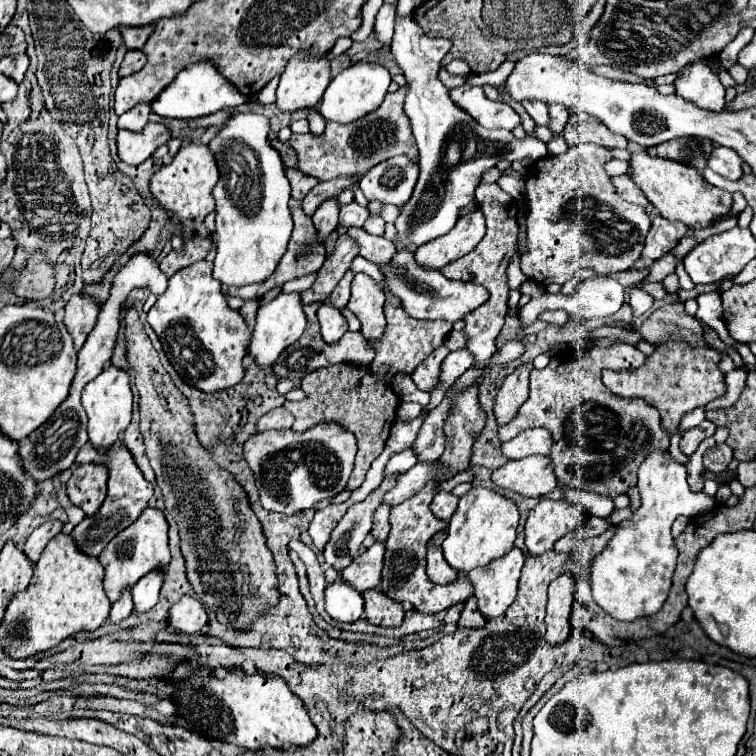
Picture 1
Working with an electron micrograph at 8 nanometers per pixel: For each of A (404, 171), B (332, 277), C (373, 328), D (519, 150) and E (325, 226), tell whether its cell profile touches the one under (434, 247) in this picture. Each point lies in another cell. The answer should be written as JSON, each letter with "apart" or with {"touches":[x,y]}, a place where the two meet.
{"A":"apart","B":"apart","C":"apart","D":{"touches":[437,237]},"E":"apart"}

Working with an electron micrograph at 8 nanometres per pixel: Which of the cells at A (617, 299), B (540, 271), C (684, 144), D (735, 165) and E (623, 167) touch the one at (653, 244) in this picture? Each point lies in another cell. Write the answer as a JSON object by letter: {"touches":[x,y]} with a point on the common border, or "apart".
{"A":"apart","B":{"touches":[645,236]},"C":"apart","D":"apart","E":"apart"}

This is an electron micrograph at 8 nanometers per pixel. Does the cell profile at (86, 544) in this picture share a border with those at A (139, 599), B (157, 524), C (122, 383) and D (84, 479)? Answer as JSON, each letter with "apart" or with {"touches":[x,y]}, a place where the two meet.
{"A":"apart","B":{"touches":[120,531]},"C":{"touches":[112,446]},"D":{"touches":[105,496]}}

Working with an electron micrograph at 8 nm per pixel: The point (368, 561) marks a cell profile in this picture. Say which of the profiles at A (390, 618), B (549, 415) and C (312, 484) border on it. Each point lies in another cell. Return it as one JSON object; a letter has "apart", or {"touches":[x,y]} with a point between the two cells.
{"A":{"touches":[369,590]},"B":"apart","C":"apart"}

